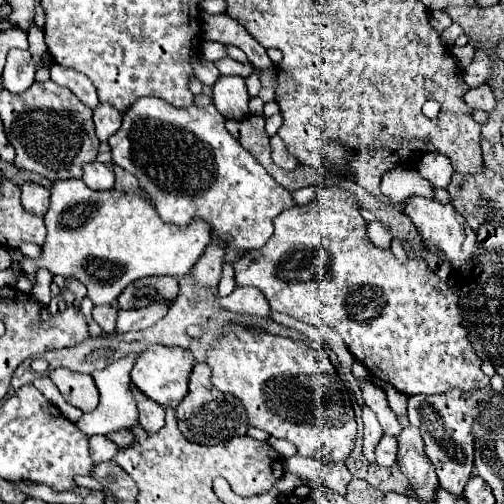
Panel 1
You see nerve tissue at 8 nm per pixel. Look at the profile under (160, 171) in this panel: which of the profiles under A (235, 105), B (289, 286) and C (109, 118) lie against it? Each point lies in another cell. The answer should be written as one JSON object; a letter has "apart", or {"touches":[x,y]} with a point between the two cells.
{"A":{"touches":[218,111]},"B":{"touches":[269,236]},"C":{"touches":[117,130]}}

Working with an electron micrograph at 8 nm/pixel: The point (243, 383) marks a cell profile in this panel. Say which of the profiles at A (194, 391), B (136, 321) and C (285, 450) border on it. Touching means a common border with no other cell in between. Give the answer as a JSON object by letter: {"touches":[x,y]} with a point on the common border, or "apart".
{"A":{"touches":[227,392]},"B":"apart","C":{"touches":[287,441]}}

